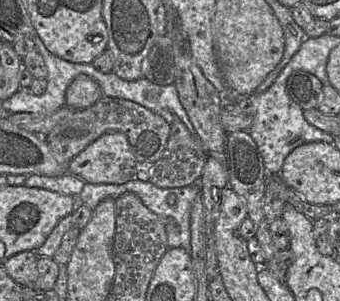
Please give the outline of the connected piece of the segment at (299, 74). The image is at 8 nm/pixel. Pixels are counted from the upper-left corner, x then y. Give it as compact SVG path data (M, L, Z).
M297 70L286 83L289 97L303 110L318 108L323 95L323 83L312 73Z

